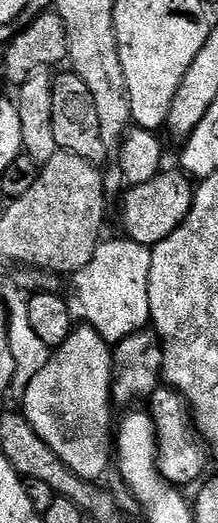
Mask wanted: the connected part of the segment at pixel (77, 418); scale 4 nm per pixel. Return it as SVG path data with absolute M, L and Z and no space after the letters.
M88 325L78 326L63 341L61 347L56 348L50 354L47 365L35 373L31 385L23 392L25 407L23 414L25 419L55 449L55 453L67 465L67 469L74 471L79 477L90 481L100 480L101 474L111 467L111 452L115 447L115 415L111 410L109 390L113 384L113 353L108 343L96 332L96 329Z

